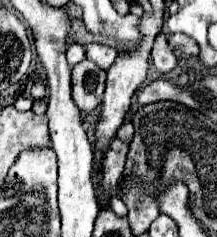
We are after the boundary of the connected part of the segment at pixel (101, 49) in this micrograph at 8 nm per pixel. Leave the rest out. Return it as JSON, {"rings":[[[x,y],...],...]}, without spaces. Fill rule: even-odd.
{"rings":[[[88,42],[84,48],[86,48],[86,56],[92,58],[102,70],[108,70],[110,64],[114,64],[114,58],[118,58],[118,50],[108,44]]]}

